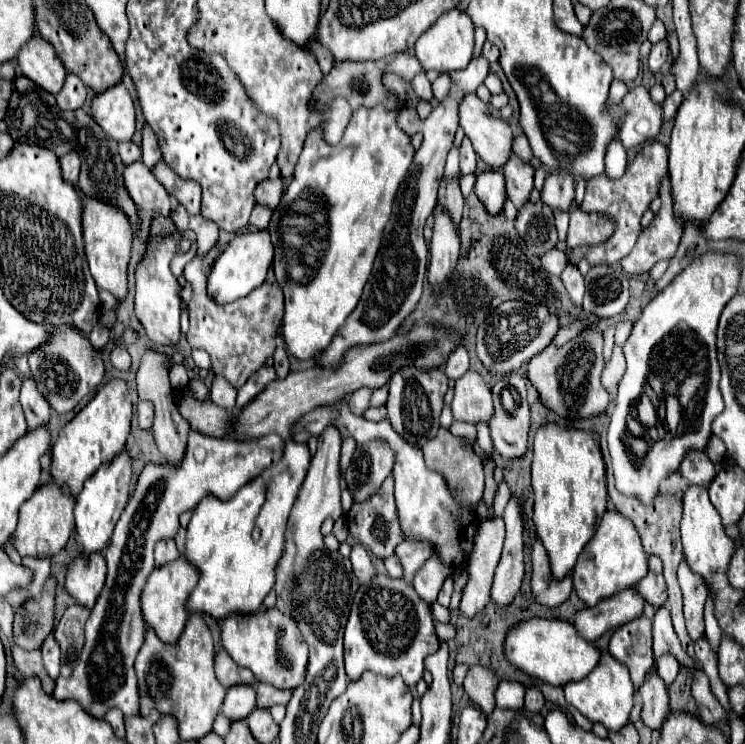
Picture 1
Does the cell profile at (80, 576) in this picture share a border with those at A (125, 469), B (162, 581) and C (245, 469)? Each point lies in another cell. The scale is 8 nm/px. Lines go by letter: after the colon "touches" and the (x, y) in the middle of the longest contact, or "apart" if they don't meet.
A: touches (90, 554)
B: apart
C: touches (104, 580)

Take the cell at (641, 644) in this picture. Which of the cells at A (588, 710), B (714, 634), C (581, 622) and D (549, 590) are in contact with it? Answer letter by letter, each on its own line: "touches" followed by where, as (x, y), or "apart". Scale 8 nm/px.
A: touches (624, 665)
B: apart
C: touches (627, 621)
D: apart

